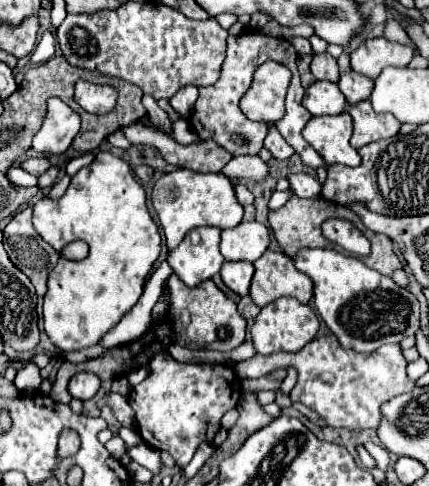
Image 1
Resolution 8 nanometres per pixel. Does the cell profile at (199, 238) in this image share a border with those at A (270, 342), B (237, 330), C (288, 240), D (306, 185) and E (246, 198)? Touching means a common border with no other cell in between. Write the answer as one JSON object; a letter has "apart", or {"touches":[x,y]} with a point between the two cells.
{"A":"apart","B":{"touches":[188,285]},"C":"apart","D":"apart","E":"apart"}

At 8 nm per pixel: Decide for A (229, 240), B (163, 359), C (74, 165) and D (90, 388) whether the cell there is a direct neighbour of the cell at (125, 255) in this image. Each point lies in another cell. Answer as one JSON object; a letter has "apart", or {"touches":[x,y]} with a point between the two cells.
{"A":"apart","B":"apart","C":{"touches":[85,166]},"D":"apart"}

